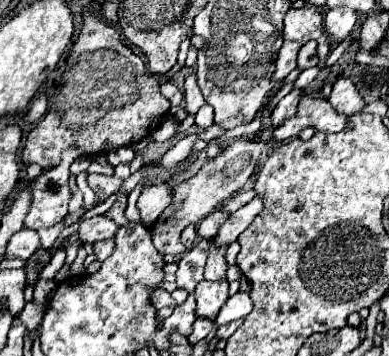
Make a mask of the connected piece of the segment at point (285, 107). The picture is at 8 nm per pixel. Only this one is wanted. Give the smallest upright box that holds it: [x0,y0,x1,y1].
[271,90,301,128]

